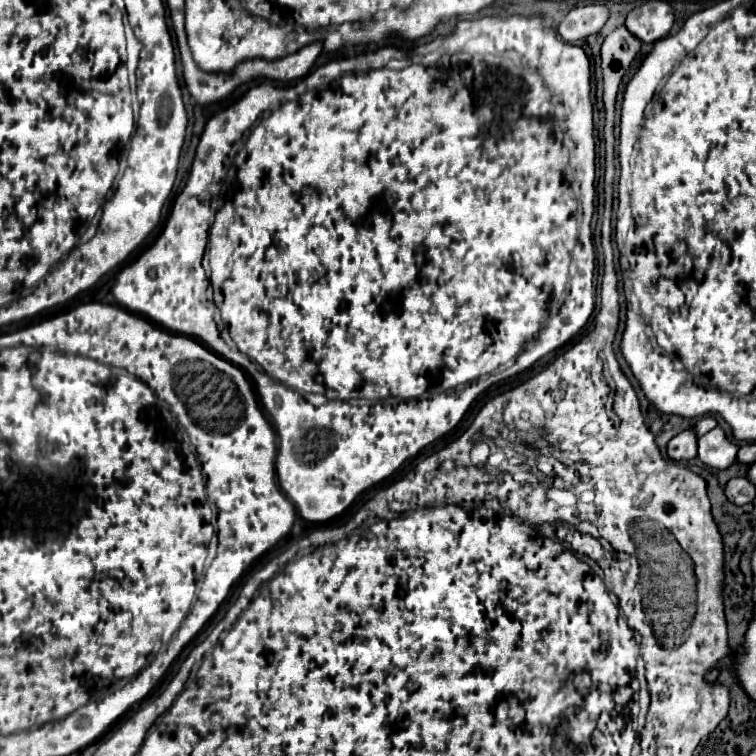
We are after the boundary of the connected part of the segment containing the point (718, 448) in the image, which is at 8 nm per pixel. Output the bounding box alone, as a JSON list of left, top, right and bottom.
[698,426,738,470]

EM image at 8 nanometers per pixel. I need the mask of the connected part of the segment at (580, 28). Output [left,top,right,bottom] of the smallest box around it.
[558,4,608,42]

